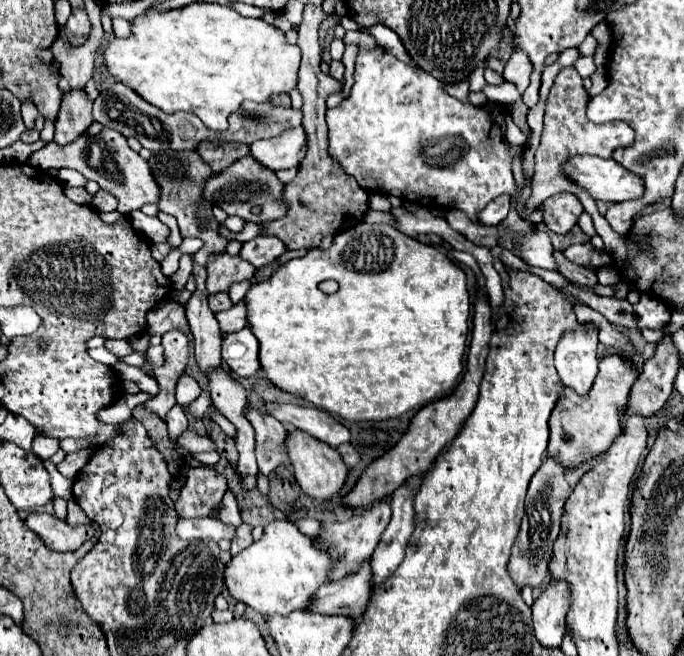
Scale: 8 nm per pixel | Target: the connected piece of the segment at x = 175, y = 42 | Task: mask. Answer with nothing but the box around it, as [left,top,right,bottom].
[105,3,299,131]

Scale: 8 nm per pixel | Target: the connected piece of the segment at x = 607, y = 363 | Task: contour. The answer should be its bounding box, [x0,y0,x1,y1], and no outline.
[549,355,639,467]

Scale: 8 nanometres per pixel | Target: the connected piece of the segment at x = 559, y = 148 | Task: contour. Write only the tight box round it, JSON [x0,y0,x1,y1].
[527,67,633,266]

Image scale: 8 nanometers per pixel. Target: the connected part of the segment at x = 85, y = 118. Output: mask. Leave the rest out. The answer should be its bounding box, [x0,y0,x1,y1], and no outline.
[55,89,93,143]

